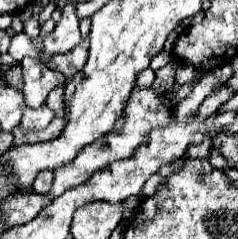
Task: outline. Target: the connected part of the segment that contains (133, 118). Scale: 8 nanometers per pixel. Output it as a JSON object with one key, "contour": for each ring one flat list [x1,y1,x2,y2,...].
{"contour":[[135,87,133,95,129,97,127,105,125,105,125,123,119,131,111,131,109,135,103,135,101,139,97,139,97,143,91,143,89,147,81,149,81,155,77,155,77,159,73,159,73,163,59,167,55,171,55,179,53,179,53,187,49,197,59,197,63,191,77,187,85,181,91,179,91,175,95,171,107,169,113,161,121,161,121,159,131,159,137,151,137,147,141,147,141,143,145,141,145,137,149,137,153,127,167,127,171,121,175,119,173,107,163,105,163,95,155,93,151,87]]}

